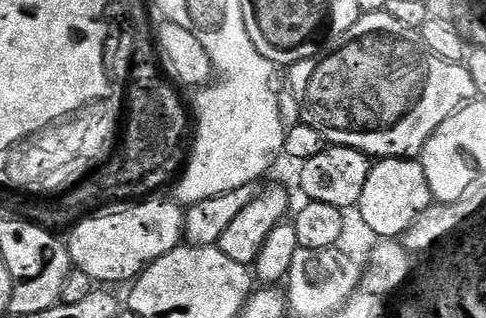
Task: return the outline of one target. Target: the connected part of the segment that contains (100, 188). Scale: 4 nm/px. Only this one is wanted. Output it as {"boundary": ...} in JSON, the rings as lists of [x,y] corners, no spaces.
{"boundary":[[[140,62],[133,67],[132,78],[126,85],[126,115],[112,155],[91,174],[73,183],[63,194],[55,198],[37,199],[40,201],[30,213],[33,224],[49,230],[71,230],[81,220],[86,220],[109,206],[136,202],[159,193],[156,191],[181,171],[186,160],[184,135],[187,132],[189,135],[190,132],[190,112],[189,109],[188,112],[184,109],[184,104],[176,93],[179,91],[165,79],[161,69],[155,63],[152,64]]]}

